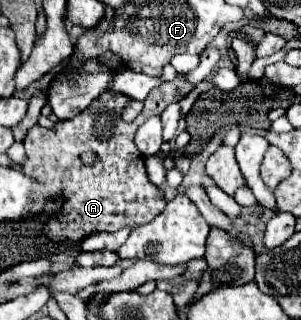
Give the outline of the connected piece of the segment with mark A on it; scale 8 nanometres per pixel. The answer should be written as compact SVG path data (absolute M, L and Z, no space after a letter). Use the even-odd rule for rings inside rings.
M177 74L173 82L163 82L153 88L145 100L143 112L131 124L123 122L121 110L129 102L123 94L103 92L97 100L91 102L77 118L59 120L53 128L43 128L35 124L23 144L25 144L25 162L21 164L21 172L39 182L41 188L31 198L31 218L37 216L47 202L53 198L61 198L63 204L59 214L49 216L43 230L45 236L57 242L71 240L79 242L93 232L117 232L125 226L137 228L141 224L151 222L157 214L165 210L163 192L149 182L145 172L143 154L137 150L133 136L137 128L151 116L159 116L171 102L179 102L193 90L193 84L185 74ZM95 152L93 164L83 164L81 154Z

